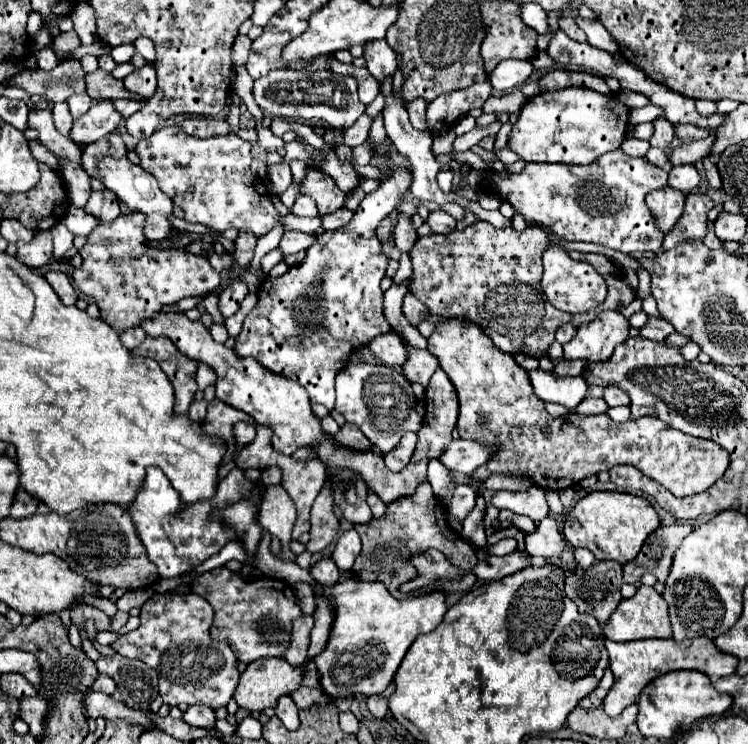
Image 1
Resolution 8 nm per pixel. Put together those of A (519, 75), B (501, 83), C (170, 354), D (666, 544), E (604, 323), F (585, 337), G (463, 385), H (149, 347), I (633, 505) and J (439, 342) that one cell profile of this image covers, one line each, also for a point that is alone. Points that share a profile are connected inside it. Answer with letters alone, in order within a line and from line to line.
A B
C H
D
E F
G J
I

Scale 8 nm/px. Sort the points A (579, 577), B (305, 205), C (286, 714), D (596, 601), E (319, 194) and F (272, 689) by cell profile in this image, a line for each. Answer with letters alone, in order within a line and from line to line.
A D
B
C
E
F

